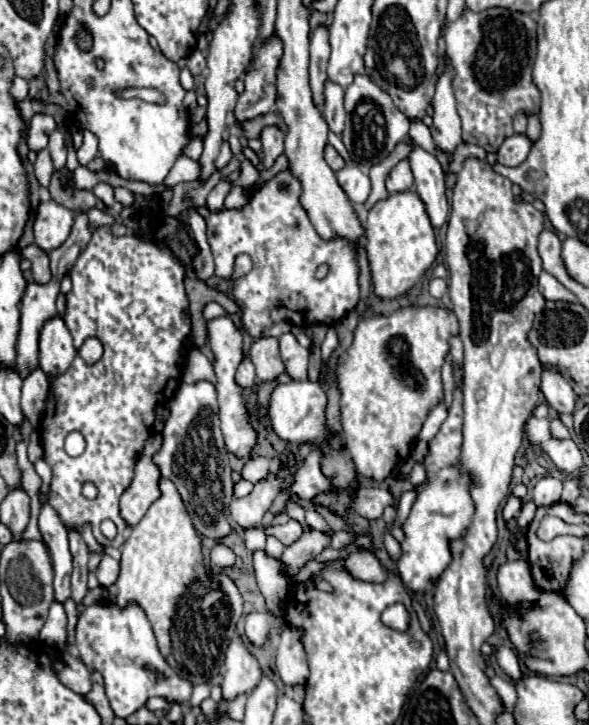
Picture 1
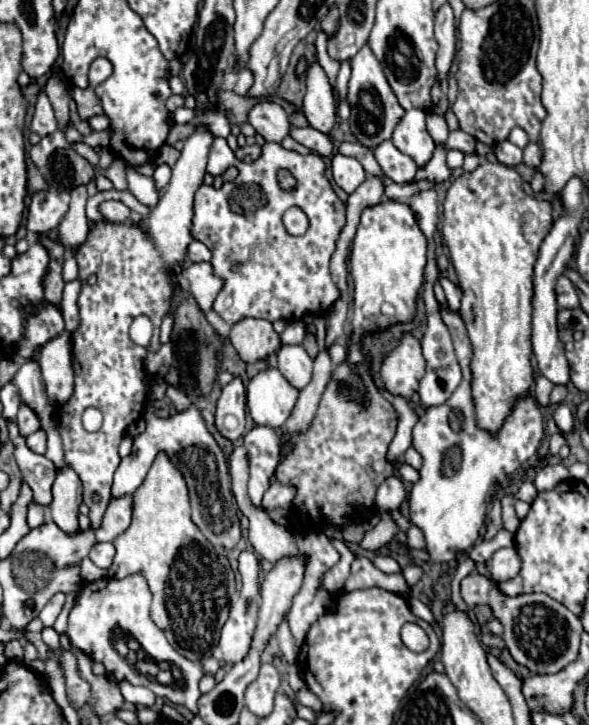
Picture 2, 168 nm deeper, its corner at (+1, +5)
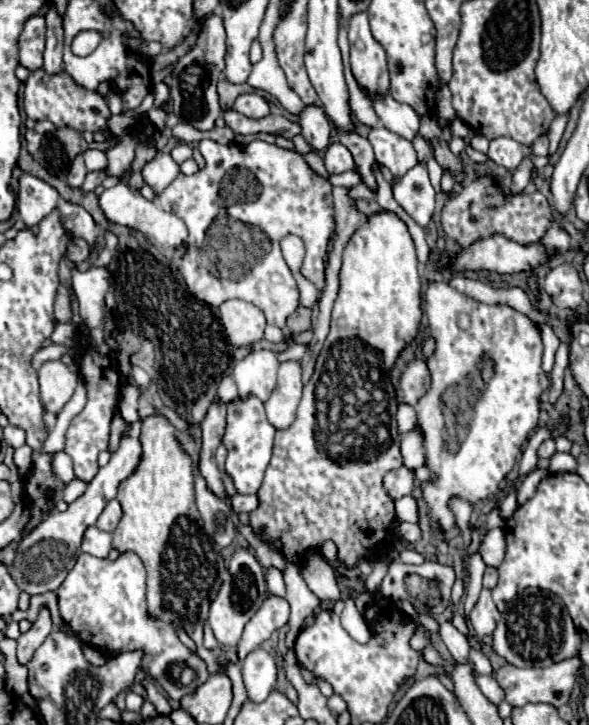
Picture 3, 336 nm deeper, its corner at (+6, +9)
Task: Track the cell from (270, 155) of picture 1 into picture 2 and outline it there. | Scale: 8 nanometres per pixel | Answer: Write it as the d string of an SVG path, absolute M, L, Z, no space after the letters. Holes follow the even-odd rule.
M259 101L257 105L253 105L247 121L255 127L259 135L265 137L265 141L273 141L273 143L280 144L289 135L291 129L287 113L283 111L281 105L273 101Z

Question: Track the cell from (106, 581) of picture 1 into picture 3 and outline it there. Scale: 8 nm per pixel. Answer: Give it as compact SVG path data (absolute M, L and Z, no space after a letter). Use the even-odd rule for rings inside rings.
M90 527L84 533L84 539L82 539L82 553L106 559L108 553L110 553L110 549L112 549L110 547L110 539L112 539L110 533L104 533L104 531L96 529L96 527Z

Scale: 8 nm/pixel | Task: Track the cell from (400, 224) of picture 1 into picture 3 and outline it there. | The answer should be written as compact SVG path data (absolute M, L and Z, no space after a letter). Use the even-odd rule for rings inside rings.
M380 211L380 213L374 213L368 217L366 223L362 223L358 227L358 231L352 235L352 239L348 241L346 249L344 249L344 257L342 257L342 271L340 271L340 293L338 293L338 299L334 303L334 311L332 311L332 325L330 325L330 333L326 337L326 343L324 343L324 349L322 353L318 355L318 361L316 361L316 369L314 369L314 375L310 377L308 385L304 387L304 395L302 395L302 401L298 405L298 411L296 411L296 419L294 423L288 427L288 429L282 429L282 431L276 431L276 441L274 441L274 453L272 453L272 461L266 469L266 475L264 475L264 483L258 491L260 495L260 507L256 511L250 513L250 525L254 531L258 531L260 527L264 529L266 535L262 535L264 539L268 539L274 549L278 549L286 561L292 561L294 563L294 555L298 561L302 561L304 553L314 549L318 551L322 541L326 539L332 539L336 545L338 545L338 557L342 563L346 563L348 567L354 567L356 561L360 557L368 557L370 551L380 545L388 535L392 535L394 531L394 525L396 525L396 517L394 517L394 501L386 495L384 487L382 487L382 477L392 471L392 469L398 469L402 465L402 455L400 455L400 435L396 431L396 423L394 423L394 417L396 417L396 393L390 385L390 381L386 379L388 375L388 369L394 365L398 353L416 337L418 333L418 325L420 325L420 317L422 317L422 309L420 309L420 275L418 275L418 259L416 259L416 249L414 249L414 241L412 241L412 235L406 227L406 223L394 213L394 211ZM322 455L326 455L328 459L322 461Z

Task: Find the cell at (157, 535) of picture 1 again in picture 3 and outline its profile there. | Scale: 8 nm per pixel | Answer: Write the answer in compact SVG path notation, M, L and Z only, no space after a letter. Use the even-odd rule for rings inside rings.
M162 415L144 421L138 471L122 481L118 489L124 517L112 533L112 547L118 553L134 551L142 559L148 573L148 613L154 619L184 629L200 645L202 625L196 615L200 615L202 605L212 603L222 585L226 567L212 539L204 533L202 519L194 505L192 463L174 437L174 431L176 429Z

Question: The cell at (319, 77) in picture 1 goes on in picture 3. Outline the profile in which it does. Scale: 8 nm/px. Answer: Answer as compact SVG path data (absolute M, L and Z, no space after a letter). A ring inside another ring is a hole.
M306 105L300 113L300 127L304 139L314 149L326 149L330 143L330 121L326 119L326 113L320 105Z

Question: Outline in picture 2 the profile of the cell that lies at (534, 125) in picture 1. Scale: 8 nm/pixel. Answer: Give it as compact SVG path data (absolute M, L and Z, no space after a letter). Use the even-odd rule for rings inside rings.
M529 143L525 149L523 149L523 163L527 167L533 167L537 169L541 165L541 149L539 149L539 143Z

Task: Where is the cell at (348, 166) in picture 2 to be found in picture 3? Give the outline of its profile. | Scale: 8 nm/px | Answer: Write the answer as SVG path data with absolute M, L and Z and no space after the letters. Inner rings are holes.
M332 143L332 145L328 145L326 155L324 155L324 163L326 163L328 173L332 173L332 175L340 175L340 173L344 173L344 171L354 169L352 153L350 153L342 143Z

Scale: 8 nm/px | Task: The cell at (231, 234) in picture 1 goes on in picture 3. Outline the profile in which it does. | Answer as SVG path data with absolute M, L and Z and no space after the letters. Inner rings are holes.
M202 139L198 145L206 167L196 175L180 173L160 195L164 211L178 215L188 227L188 253L182 257L182 275L186 279L188 291L212 307L220 307L226 299L242 299L254 303L264 311L268 325L284 327L288 315L298 307L298 287L280 251L280 239L288 233L302 237L306 247L306 257L302 263L302 275L316 285L318 291L324 289L324 257L328 251L328 241L334 231L334 203L332 185L314 173L306 159L294 151L284 149L266 141L252 141L248 145L220 145L212 139Z

